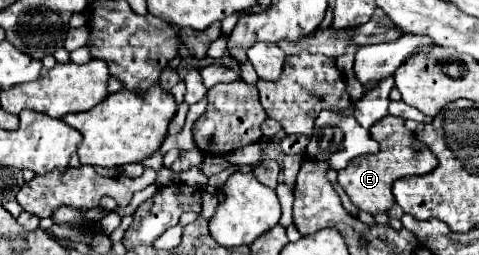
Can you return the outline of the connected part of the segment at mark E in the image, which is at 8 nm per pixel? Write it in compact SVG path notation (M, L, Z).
M387 114L379 122L371 126L371 136L377 138L381 144L381 150L377 154L365 154L353 158L345 170L339 172L339 186L345 190L349 200L359 208L369 214L377 212L387 212L393 206L393 194L391 186L397 178L401 176L411 176L411 174L429 174L431 170L437 168L437 158L435 154L421 142L417 140L407 128L405 120Z

